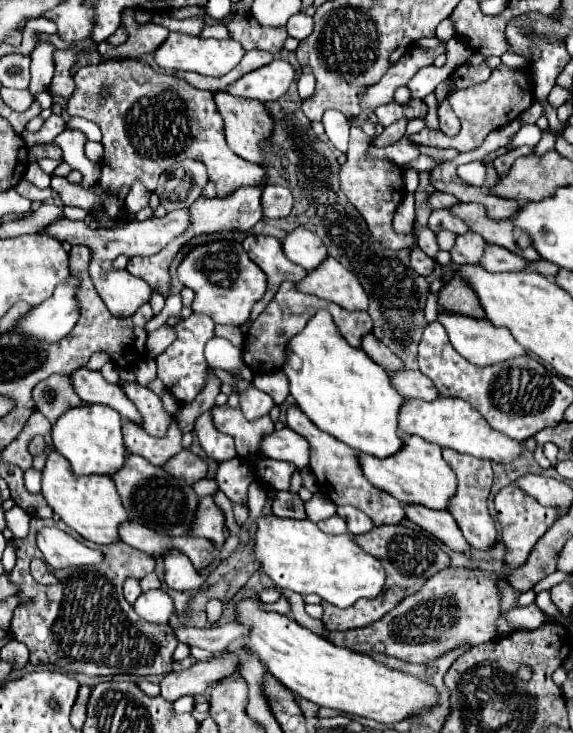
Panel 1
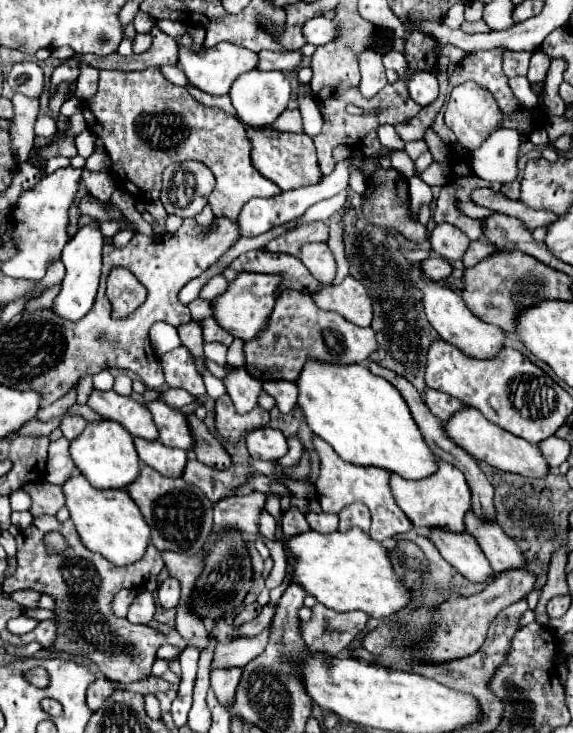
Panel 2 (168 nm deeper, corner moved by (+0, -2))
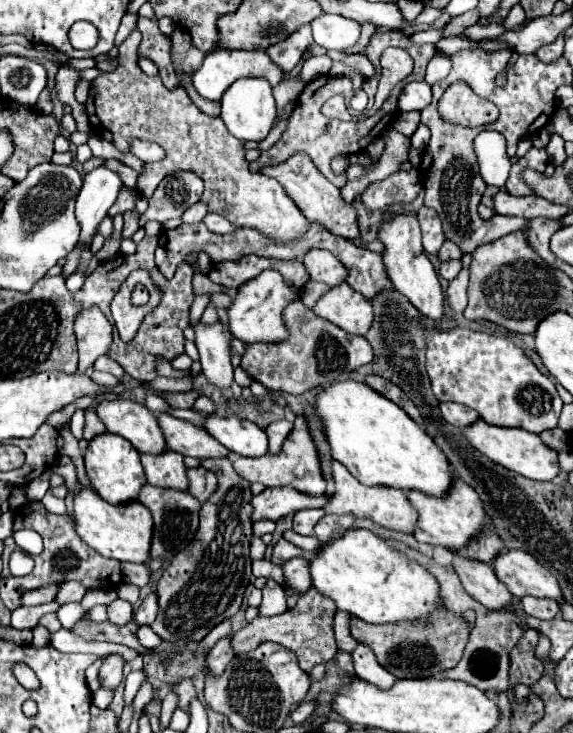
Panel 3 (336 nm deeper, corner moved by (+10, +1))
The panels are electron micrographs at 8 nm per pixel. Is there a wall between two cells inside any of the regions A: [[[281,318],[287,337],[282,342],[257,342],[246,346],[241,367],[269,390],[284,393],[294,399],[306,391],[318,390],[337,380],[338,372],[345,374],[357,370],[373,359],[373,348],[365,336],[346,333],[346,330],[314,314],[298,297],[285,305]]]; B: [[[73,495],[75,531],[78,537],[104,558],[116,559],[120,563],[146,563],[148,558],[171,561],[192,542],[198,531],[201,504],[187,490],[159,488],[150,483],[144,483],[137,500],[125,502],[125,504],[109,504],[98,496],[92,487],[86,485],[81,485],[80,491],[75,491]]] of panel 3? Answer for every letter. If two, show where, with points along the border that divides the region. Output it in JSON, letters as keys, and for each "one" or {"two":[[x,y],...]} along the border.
{"A":"one","B":{"two":[[136,500],[149,511],[152,519],[152,533],[148,550],[149,557]]}}

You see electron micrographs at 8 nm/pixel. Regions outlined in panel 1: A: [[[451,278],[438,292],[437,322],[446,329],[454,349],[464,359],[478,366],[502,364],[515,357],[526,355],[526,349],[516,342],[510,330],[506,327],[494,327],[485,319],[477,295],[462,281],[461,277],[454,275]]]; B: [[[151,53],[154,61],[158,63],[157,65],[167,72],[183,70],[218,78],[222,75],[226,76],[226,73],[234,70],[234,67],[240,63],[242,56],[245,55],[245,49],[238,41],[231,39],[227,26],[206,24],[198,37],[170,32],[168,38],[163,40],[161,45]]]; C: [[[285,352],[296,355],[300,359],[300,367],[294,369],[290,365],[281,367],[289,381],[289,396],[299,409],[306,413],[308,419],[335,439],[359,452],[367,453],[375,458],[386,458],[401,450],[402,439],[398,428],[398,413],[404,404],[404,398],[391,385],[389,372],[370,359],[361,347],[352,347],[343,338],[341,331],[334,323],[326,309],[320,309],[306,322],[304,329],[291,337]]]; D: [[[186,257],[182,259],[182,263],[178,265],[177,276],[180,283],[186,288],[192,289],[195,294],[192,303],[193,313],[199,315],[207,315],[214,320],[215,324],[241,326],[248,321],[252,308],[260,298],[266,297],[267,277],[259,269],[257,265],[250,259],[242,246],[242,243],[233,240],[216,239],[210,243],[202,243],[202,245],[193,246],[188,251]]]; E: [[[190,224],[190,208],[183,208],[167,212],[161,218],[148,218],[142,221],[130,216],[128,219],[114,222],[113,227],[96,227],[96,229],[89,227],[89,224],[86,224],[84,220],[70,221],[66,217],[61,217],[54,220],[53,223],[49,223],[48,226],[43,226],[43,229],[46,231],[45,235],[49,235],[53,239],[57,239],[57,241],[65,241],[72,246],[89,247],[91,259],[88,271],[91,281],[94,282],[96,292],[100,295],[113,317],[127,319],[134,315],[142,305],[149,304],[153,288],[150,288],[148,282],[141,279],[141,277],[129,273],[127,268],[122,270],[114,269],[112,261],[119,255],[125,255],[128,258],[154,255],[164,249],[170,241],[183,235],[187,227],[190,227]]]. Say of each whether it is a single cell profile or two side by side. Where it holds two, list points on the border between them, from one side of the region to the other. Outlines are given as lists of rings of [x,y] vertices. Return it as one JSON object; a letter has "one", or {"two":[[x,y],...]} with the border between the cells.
{"A":{"two":[[438,312],[450,312],[474,318],[484,318]]},"B":{"two":[[199,36],[219,39],[230,38]]},"C":"one","D":"one","E":"one"}

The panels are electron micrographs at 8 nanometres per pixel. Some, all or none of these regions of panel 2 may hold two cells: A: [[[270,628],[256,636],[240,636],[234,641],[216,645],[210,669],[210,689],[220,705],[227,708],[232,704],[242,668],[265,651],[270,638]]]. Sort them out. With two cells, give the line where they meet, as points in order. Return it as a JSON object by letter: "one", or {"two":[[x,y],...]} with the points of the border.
{"A":{"two":[[212,667],[226,668],[239,666],[241,668]]}}

